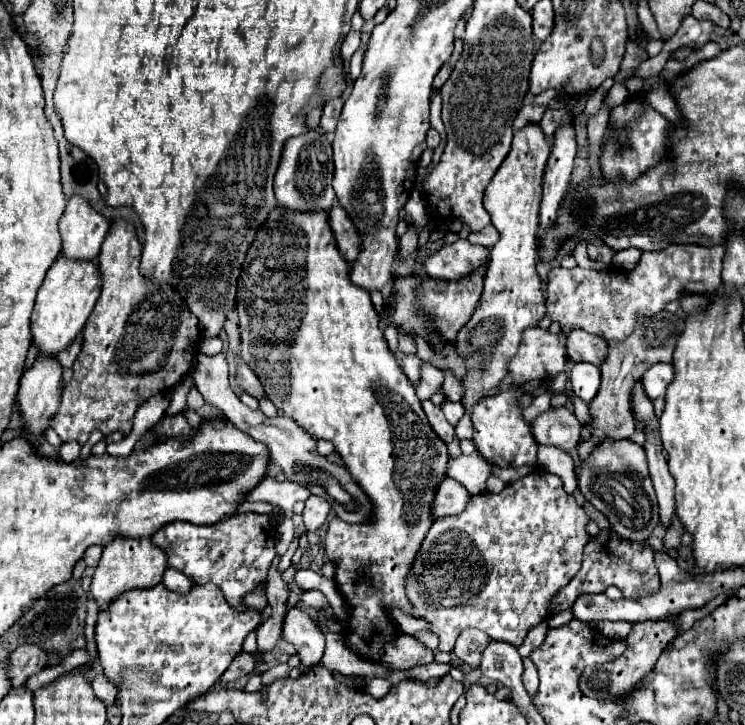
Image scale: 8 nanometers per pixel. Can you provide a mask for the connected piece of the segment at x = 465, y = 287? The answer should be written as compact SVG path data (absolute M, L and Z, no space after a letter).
M476 272L470 274L458 282L448 282L448 280L424 280L424 278L398 278L396 280L396 296L392 298L390 306L388 306L388 322L394 322L398 330L402 330L404 334L418 334L422 338L426 338L430 332L438 332L442 334L442 338L454 342L456 334L460 332L460 328L470 320L480 294L482 294L482 280L484 274Z

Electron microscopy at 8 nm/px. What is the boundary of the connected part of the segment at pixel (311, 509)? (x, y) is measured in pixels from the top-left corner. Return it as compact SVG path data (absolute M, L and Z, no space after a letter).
M314 494L308 496L308 500L304 504L306 504L304 506L304 514L302 514L304 526L306 526L306 530L314 532L314 530L318 530L326 522L326 516L330 512L330 504L328 504L326 498L314 496Z

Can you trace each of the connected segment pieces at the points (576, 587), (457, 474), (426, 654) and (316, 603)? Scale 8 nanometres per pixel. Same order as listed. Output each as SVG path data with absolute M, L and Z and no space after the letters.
M602 530L586 546L584 562L582 562L580 572L554 598L552 612L560 612L560 610L566 610L566 608L572 608L572 604L574 604L574 600L578 596L604 592L612 584L622 590L624 598L632 598L632 600L638 600L642 596L650 596L650 592L658 592L660 580L658 580L658 570L654 566L654 550L650 550L648 542L630 542L630 540L620 538L612 530Z
M477 450L470 456L462 454L458 458L452 458L448 464L448 472L446 472L450 478L454 478L462 486L466 486L466 490L472 496L486 492L486 481L491 473L491 466Z
M408 634L398 636L392 644L386 644L386 648L382 650L382 662L400 670L414 668L420 664L430 664L432 660L434 652L424 642Z
M306 590L306 592L302 592L302 596L300 596L300 604L302 604L302 606L310 606L310 608L326 606L328 616L332 616L332 618L334 618L334 612L332 612L332 608L330 608L328 600L326 600L326 598L324 598L324 594L322 594L322 592L318 592L318 590Z

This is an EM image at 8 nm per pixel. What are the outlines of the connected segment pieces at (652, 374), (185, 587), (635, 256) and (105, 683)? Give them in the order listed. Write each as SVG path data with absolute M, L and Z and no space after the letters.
M654 364L650 370L646 370L646 374L642 376L642 384L646 388L646 394L656 400L656 398L664 398L666 396L666 388L670 384L670 380L674 378L674 368L672 364Z
M168 568L164 572L164 578L162 578L162 584L168 588L168 590L174 590L174 592L188 592L192 588L192 582L188 580L188 576L184 576L182 572L174 570L174 568Z
M626 248L626 250L620 250L620 252L614 254L612 264L614 264L616 268L620 268L620 270L630 270L630 268L634 268L634 266L638 264L640 254L642 254L642 252L640 252L638 248Z
M98 674L94 680L92 680L92 688L94 688L94 694L106 704L114 704L116 702L116 688L114 684L104 676L104 674Z

